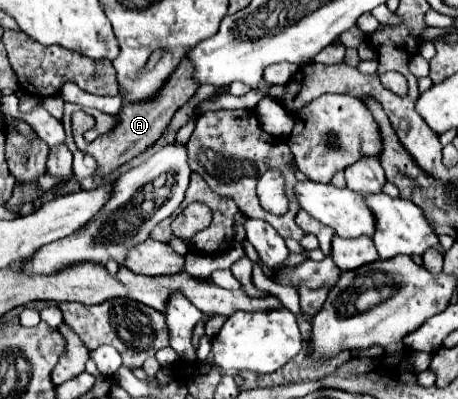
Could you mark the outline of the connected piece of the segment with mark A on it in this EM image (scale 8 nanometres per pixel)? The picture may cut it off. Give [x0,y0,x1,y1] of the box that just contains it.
[71,57,199,177]

